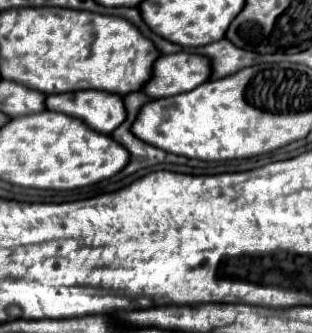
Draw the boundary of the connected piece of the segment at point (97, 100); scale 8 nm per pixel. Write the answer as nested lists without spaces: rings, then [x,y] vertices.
[[[74,91],[46,97],[46,109],[80,117],[86,125],[92,125],[98,133],[112,133],[124,119],[126,109],[120,95],[106,91]]]

